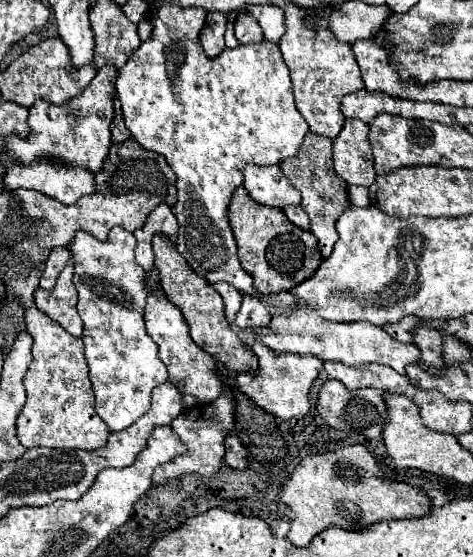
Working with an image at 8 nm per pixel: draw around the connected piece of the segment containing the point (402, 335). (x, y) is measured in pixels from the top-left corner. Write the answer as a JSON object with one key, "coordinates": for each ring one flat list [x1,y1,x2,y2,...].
{"coordinates":[[408,315,406,319,402,319,402,321,394,323,394,325,384,325,384,329,386,329,394,339,398,339,398,341,402,341,402,343,412,343,414,331,416,331,416,327,418,327,420,323,422,323,422,319,418,319,416,315]]}

